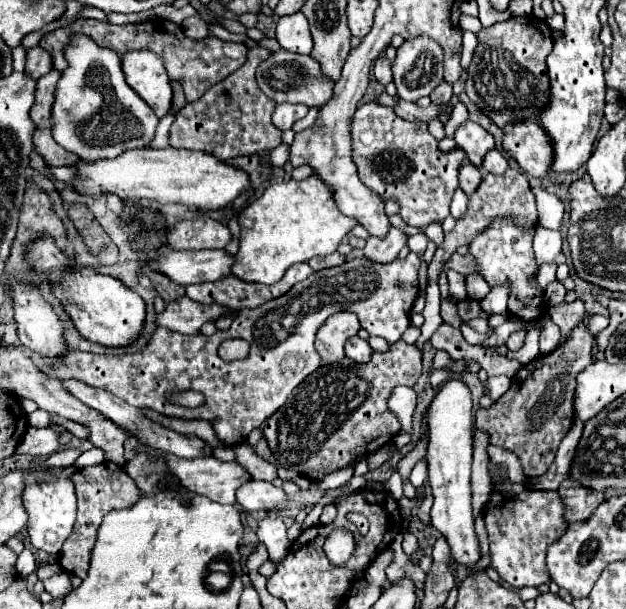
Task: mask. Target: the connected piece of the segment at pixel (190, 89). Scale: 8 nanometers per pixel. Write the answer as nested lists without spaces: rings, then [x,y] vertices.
[[[77,19],[73,27],[55,29],[51,33],[45,33],[43,39],[39,41],[39,45],[43,49],[47,49],[47,53],[51,53],[53,69],[57,69],[57,71],[63,71],[67,67],[67,61],[63,59],[63,49],[67,47],[67,41],[71,39],[73,31],[75,33],[83,31],[85,35],[91,35],[91,39],[95,43],[99,43],[103,47],[111,47],[119,55],[125,55],[127,51],[133,51],[133,49],[155,51],[163,59],[169,77],[181,81],[189,103],[193,103],[195,99],[201,97],[201,89],[205,93],[211,85],[223,81],[227,75],[231,75],[235,69],[239,69],[245,63],[245,55],[247,55],[247,47],[243,43],[225,43],[213,35],[207,39],[195,41],[195,39],[189,39],[179,25],[175,25],[173,21],[167,21],[167,19],[153,19],[153,21],[145,21],[145,23],[135,23],[135,25],[111,25],[111,23],[95,21],[95,19]]]

